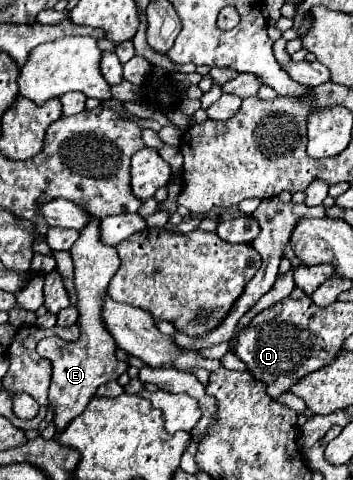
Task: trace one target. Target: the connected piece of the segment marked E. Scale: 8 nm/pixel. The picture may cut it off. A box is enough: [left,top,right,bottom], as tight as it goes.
[38,218,128,430]

